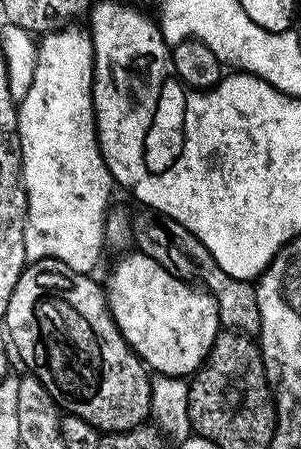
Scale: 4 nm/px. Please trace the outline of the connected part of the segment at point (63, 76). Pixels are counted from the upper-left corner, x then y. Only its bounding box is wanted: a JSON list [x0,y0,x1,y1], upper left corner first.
[17,24,115,275]

